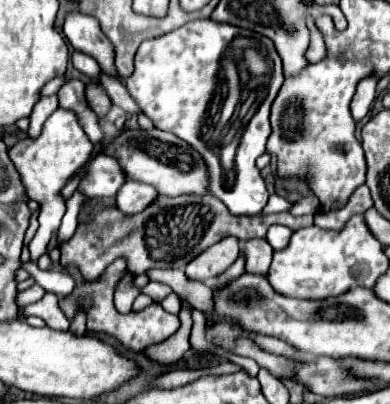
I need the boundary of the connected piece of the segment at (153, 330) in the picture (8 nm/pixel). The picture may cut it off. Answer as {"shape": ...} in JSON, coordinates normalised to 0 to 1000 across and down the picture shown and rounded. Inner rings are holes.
{"shape":[[[295,646],[274,661],[274,671],[264,676],[264,686],[249,696],[249,700],[218,700],[218,705],[197,705],[197,715],[162,735],[151,745],[151,760],[156,770],[182,790],[197,765],[218,770],[223,775],[223,819],[233,824],[274,824],[274,829],[290,829],[300,834],[321,859],[341,864],[341,869],[372,869],[377,859],[387,854],[403,854],[423,839],[433,839],[449,819],[459,814],[459,785],[454,780],[438,780],[428,775],[410,750],[392,748],[387,755],[356,770],[356,775],[326,775],[326,780],[310,780],[295,770],[295,755],[290,755],[290,715],[295,705],[305,700],[305,686],[310,676],[321,671],[321,646]]]}

